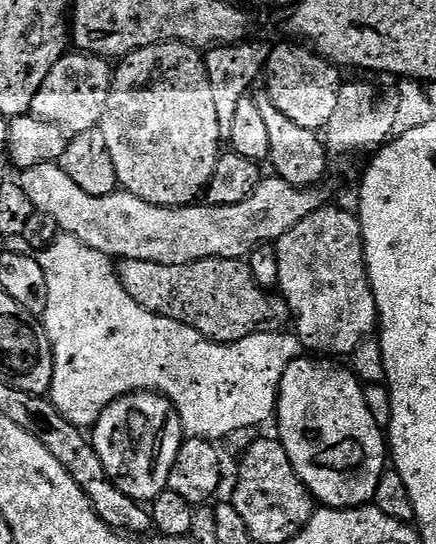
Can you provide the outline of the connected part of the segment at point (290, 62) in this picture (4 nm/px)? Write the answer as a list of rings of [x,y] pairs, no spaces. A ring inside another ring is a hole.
[[[299,43],[280,44],[268,54],[266,78],[268,95],[274,106],[298,126],[316,132],[324,130],[337,109],[339,90],[342,85],[341,69],[324,59],[319,52]],[[300,47],[300,48],[299,48]],[[309,48],[309,49],[308,49]]]

